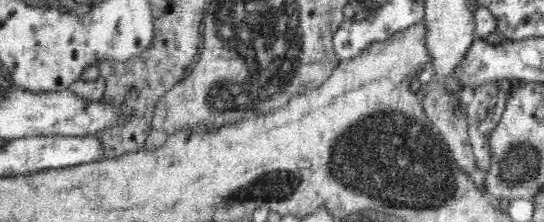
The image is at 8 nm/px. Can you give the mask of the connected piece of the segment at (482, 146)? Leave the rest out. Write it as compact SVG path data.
M497 82L476 88L474 100L466 106L467 133L472 145L477 166L487 170L486 136L491 134L500 122L506 103L506 92L503 92Z

